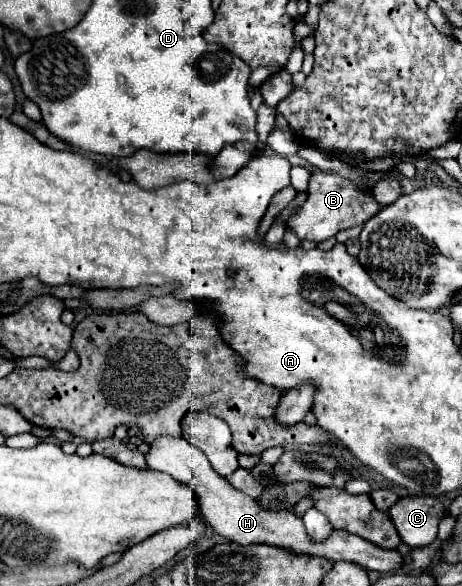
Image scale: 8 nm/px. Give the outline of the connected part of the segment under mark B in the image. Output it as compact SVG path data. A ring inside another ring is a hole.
M312 172L310 182L308 182L308 198L300 206L300 210L288 218L286 226L290 230L294 230L300 240L322 242L322 240L336 236L342 230L364 224L380 210L382 210L382 206L376 202L372 190L364 188L362 184L356 184L356 182L342 178L342 176L336 176L336 174Z

